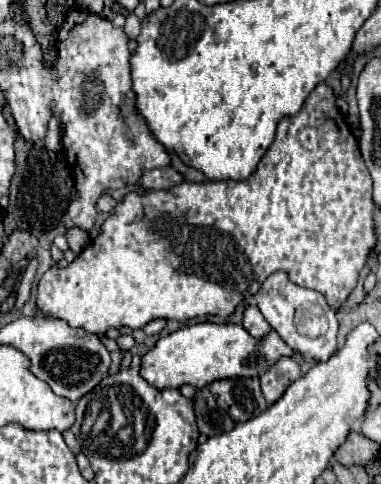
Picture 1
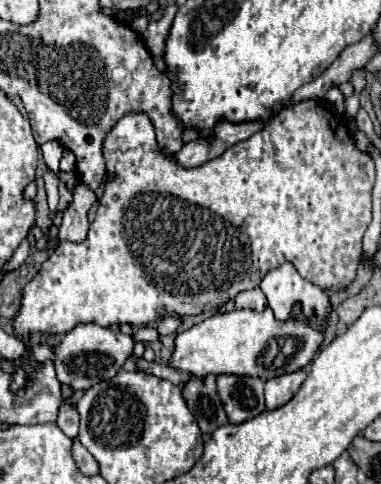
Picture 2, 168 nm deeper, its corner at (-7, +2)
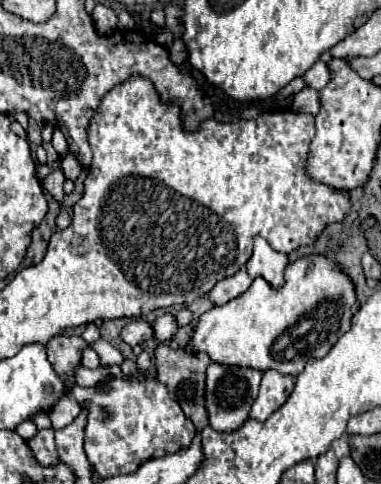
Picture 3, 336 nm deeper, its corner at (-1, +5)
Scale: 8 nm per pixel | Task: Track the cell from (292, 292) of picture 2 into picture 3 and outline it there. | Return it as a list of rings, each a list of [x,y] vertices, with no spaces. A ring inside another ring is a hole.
[[[260,235],[254,237],[254,251],[246,263],[248,275],[254,279],[262,275],[270,285],[280,287],[284,283],[284,267],[288,263],[288,255],[274,251],[266,239]]]

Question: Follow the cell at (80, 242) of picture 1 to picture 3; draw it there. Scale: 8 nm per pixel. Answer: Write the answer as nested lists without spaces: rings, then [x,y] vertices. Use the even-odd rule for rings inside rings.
[[[68,151],[64,157],[62,157],[62,171],[64,171],[64,175],[66,175],[66,179],[76,179],[78,177],[78,173],[80,173],[80,163],[78,163],[78,159]]]

